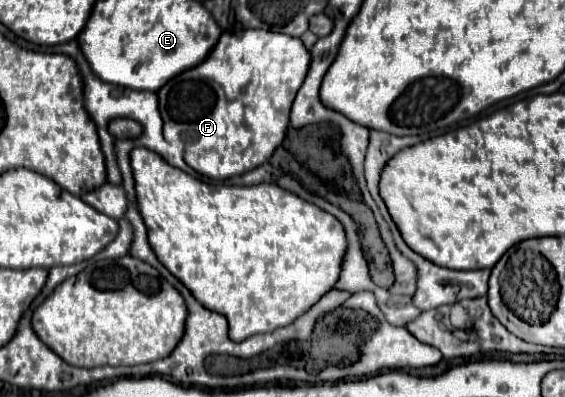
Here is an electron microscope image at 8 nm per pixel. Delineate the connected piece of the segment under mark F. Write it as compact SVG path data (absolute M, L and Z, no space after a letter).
M262 29L223 31L206 60L174 76L158 90L160 116L164 118L164 138L182 148L184 162L188 162L192 170L212 180L226 180L262 166L284 140L290 108L306 78L308 64L310 54L300 38Z

